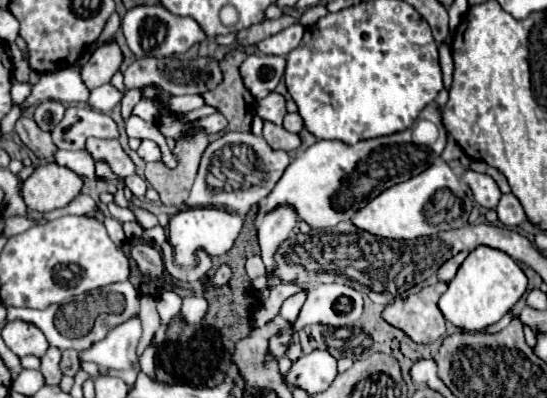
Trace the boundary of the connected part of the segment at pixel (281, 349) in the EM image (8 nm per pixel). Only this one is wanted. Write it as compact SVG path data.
M287 329L283 335L275 335L275 337L271 337L269 347L271 347L271 355L273 355L275 359L279 359L281 355L285 355L285 353L287 353L291 331L293 331L293 329Z

